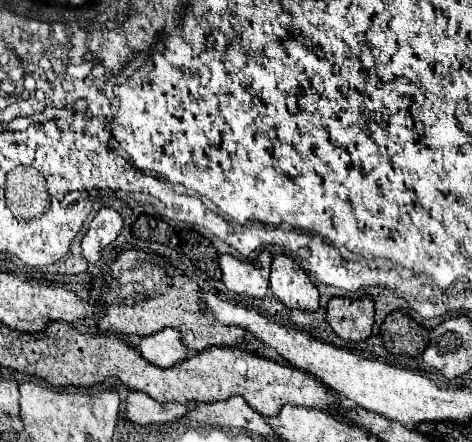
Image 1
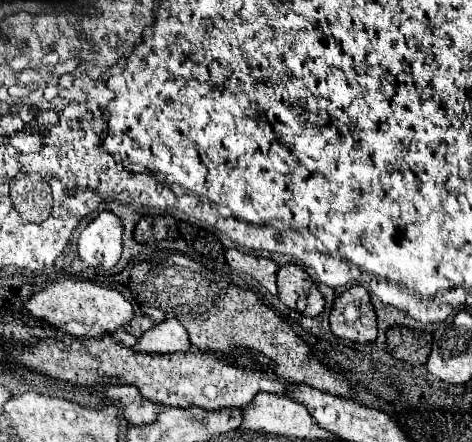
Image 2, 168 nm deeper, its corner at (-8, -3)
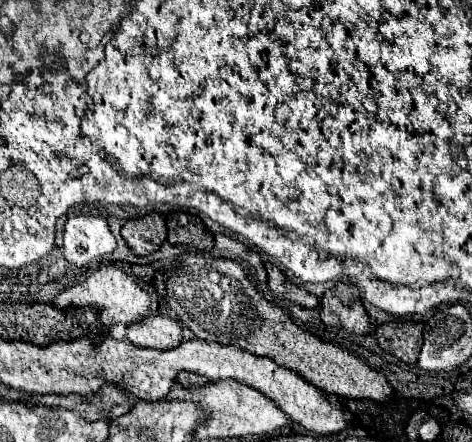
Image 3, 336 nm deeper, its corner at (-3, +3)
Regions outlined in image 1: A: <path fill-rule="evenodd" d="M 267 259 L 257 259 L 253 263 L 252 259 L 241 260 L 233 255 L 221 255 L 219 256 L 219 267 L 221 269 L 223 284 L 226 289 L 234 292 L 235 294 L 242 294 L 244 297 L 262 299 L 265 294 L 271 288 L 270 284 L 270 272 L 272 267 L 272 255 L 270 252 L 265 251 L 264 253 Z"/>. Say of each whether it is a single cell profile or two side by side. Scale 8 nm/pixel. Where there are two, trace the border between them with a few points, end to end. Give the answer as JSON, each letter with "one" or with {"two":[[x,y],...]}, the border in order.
{"A":"one"}

